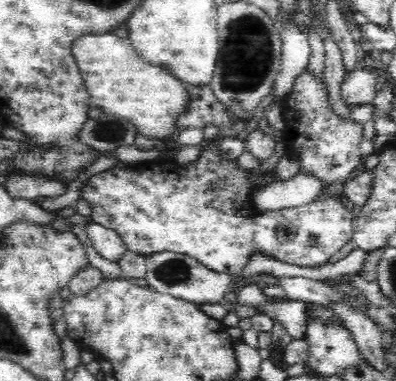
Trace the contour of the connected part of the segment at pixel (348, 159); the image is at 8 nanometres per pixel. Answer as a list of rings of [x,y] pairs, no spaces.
[[[304,69],[295,80],[292,90],[282,100],[283,138],[286,154],[300,164],[300,173],[316,176],[326,186],[346,182],[362,162],[360,142],[364,139],[364,125],[349,118],[341,118],[332,110],[324,77],[316,77]]]

